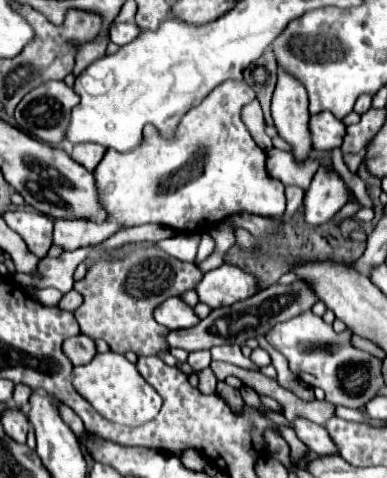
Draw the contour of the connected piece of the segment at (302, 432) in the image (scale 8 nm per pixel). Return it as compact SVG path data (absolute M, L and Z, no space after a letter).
M298 418L294 422L294 430L298 434L298 438L318 456L322 454L338 454L338 448L334 446L334 442L330 442L330 434L326 434L324 426L318 426L314 422L302 420Z

